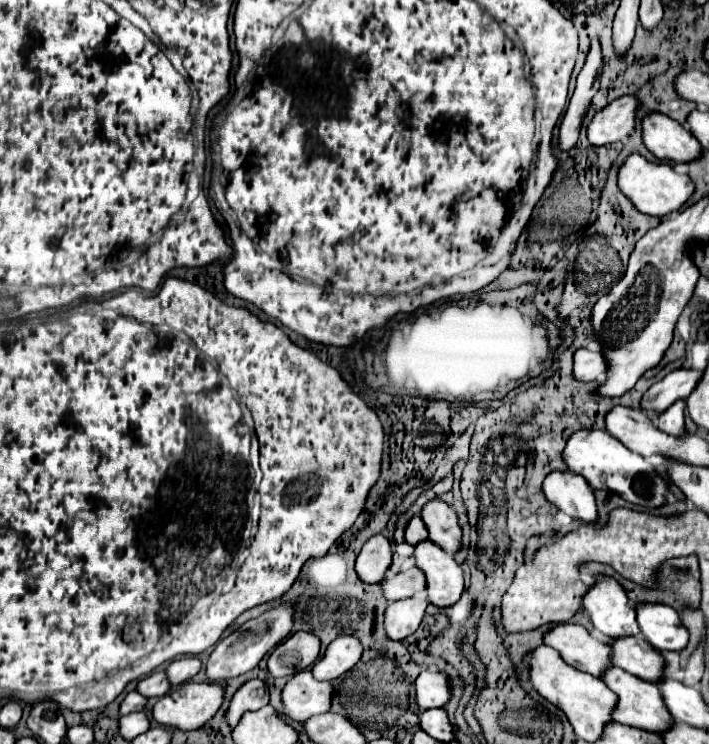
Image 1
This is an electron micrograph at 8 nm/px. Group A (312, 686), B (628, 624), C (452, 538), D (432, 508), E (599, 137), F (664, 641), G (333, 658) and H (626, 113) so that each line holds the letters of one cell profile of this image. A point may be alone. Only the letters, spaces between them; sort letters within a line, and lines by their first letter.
A
B
C D
E H
F
G

